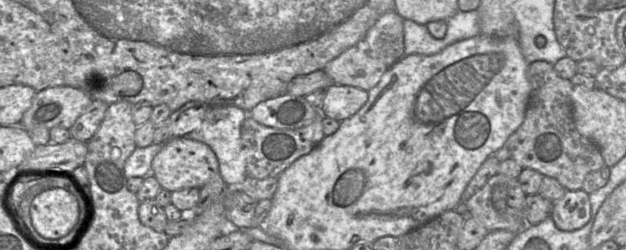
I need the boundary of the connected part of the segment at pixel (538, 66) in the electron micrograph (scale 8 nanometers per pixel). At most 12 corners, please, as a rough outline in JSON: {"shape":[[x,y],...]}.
{"shape":[[529,64],[524,120],[504,146],[568,191],[606,165],[575,126],[574,86]]}

